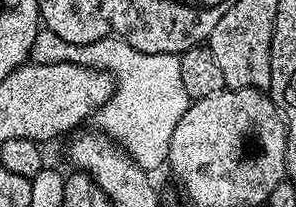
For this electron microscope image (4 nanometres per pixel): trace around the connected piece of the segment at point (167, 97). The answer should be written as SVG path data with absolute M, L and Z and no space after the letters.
M40 29L36 41L32 41L30 59L35 63L83 63L86 67L107 71L114 78L114 92L100 112L101 130L147 173L167 166L172 132L180 125L180 117L184 117L192 102L180 78L177 55L144 53L117 37L76 45L64 41L64 37L56 37L56 33Z

